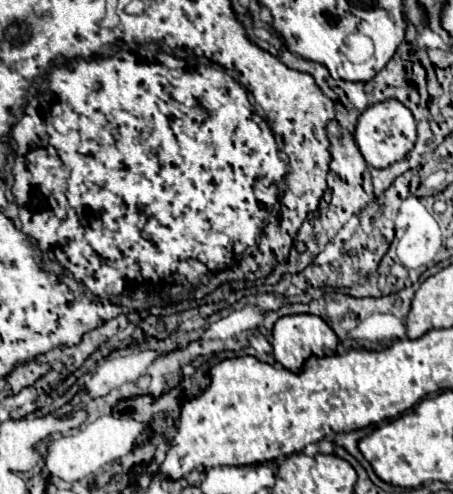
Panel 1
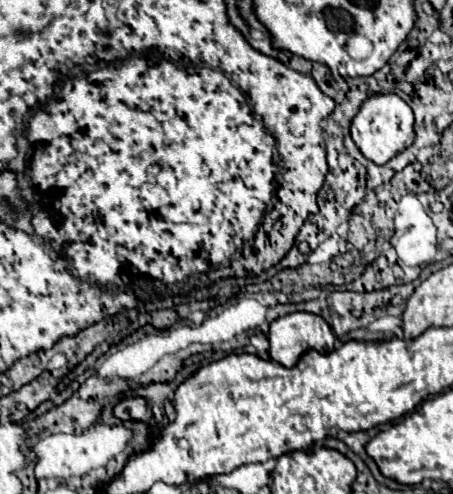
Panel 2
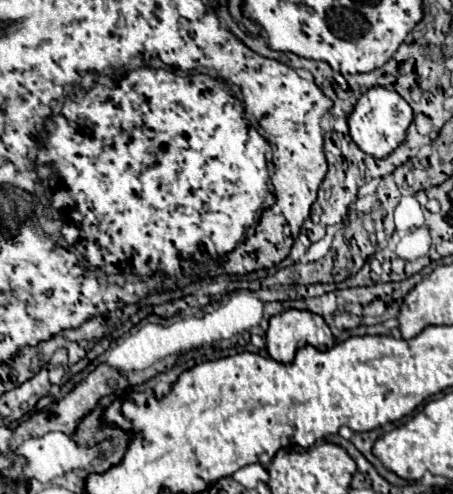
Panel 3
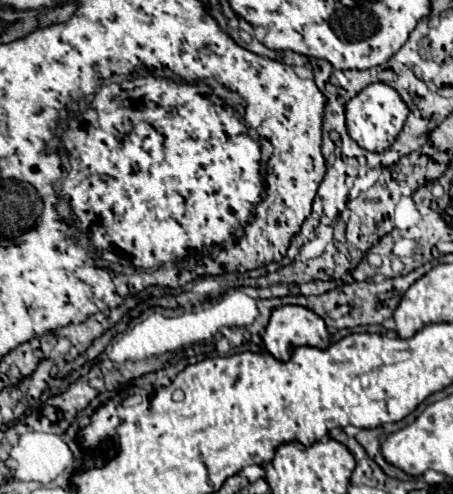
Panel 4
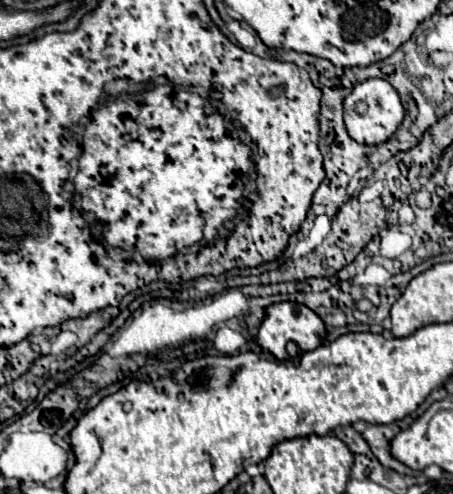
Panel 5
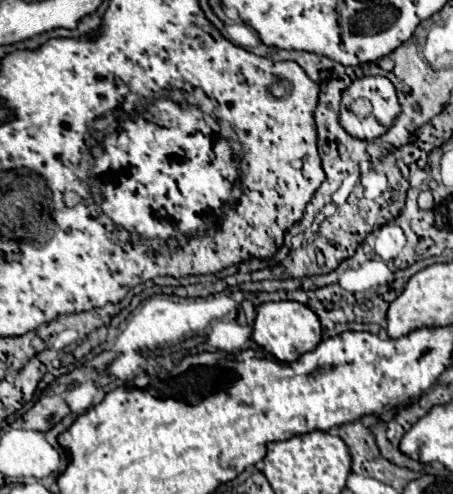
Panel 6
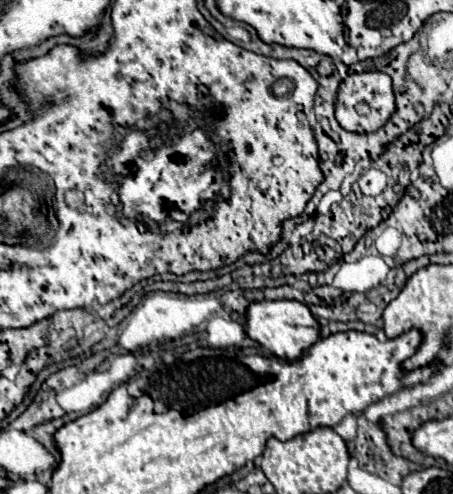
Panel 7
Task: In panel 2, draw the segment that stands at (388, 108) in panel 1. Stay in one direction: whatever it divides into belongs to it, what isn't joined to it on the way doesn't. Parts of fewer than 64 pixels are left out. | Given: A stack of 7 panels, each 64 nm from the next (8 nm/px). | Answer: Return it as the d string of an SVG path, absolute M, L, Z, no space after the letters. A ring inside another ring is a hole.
M380 94L368 98L352 122L352 140L360 152L374 164L386 164L398 152L414 142L414 114L412 108L396 94Z

